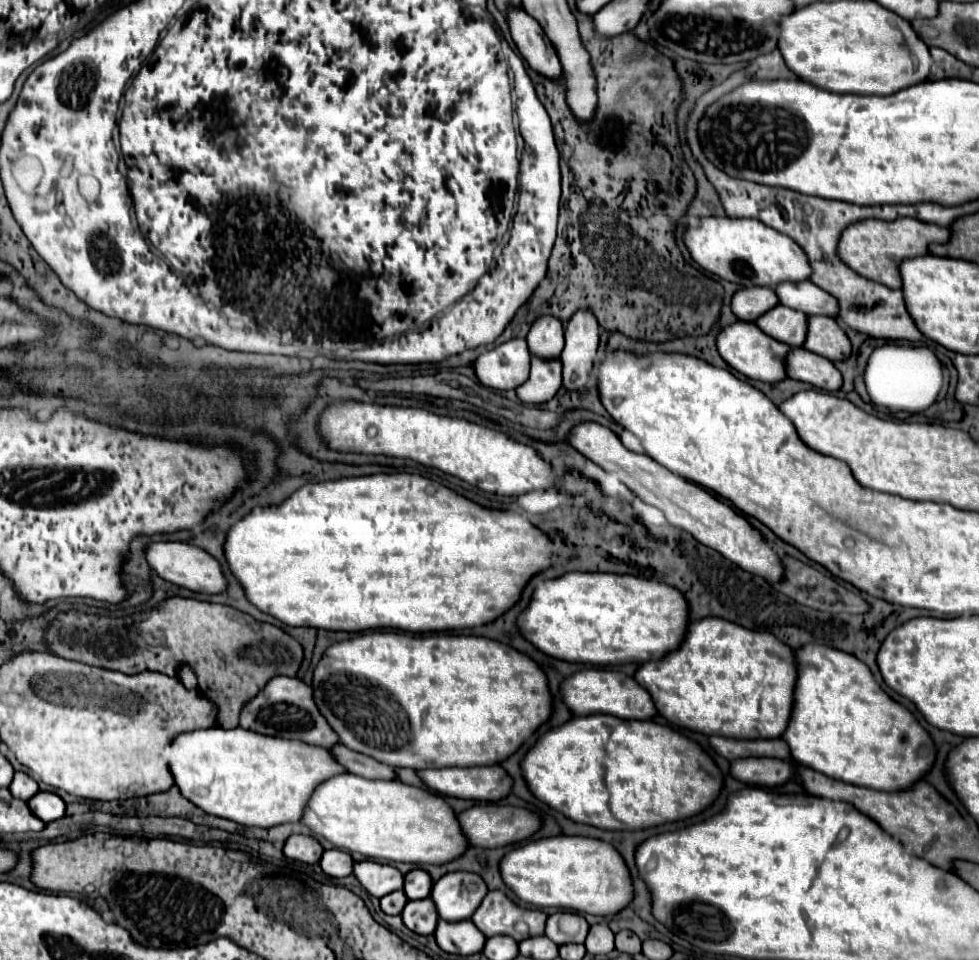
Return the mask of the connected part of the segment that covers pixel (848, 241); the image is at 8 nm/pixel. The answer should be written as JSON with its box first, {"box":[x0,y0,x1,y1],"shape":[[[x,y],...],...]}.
{"box":[839,217,951,289],"shape":[[[899,217],[895,221],[865,219],[849,225],[847,231],[843,231],[843,237],[839,241],[839,255],[859,275],[883,283],[889,289],[901,289],[903,283],[899,279],[899,263],[903,263],[903,259],[927,255],[931,243],[947,243],[949,237],[951,229],[923,223],[911,217]]]}

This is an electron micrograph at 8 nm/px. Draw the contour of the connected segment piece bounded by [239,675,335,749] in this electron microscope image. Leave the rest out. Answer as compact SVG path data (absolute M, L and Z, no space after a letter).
M283 675L273 677L265 685L265 689L243 707L239 725L243 729L249 729L261 735L297 739L297 741L305 741L309 745L319 745L327 749L333 747L335 743L331 725L327 723L327 719L323 719L323 715L319 715L319 709L315 707L311 687L295 677L283 677Z

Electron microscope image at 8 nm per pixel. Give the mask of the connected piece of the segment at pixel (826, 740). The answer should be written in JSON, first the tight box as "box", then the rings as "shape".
{"box":[783,645,937,791],"shape":[[[805,645],[797,649],[799,679],[795,685],[793,715],[783,739],[791,747],[791,757],[813,771],[831,775],[831,779],[843,779],[861,787],[875,787],[879,791],[897,791],[899,787],[911,787],[915,779],[927,775],[935,763],[937,749],[931,735],[921,727],[915,715],[893,701],[881,685],[875,681],[869,667],[855,655],[825,647]]]}

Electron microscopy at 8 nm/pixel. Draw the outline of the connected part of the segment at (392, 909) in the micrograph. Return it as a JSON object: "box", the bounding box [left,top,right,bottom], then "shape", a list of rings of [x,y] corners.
{"box":[381,891,407,915],"shape":[[[393,891],[385,897],[381,897],[381,909],[387,913],[387,915],[401,915],[403,907],[407,905],[407,895],[403,891]]]}

